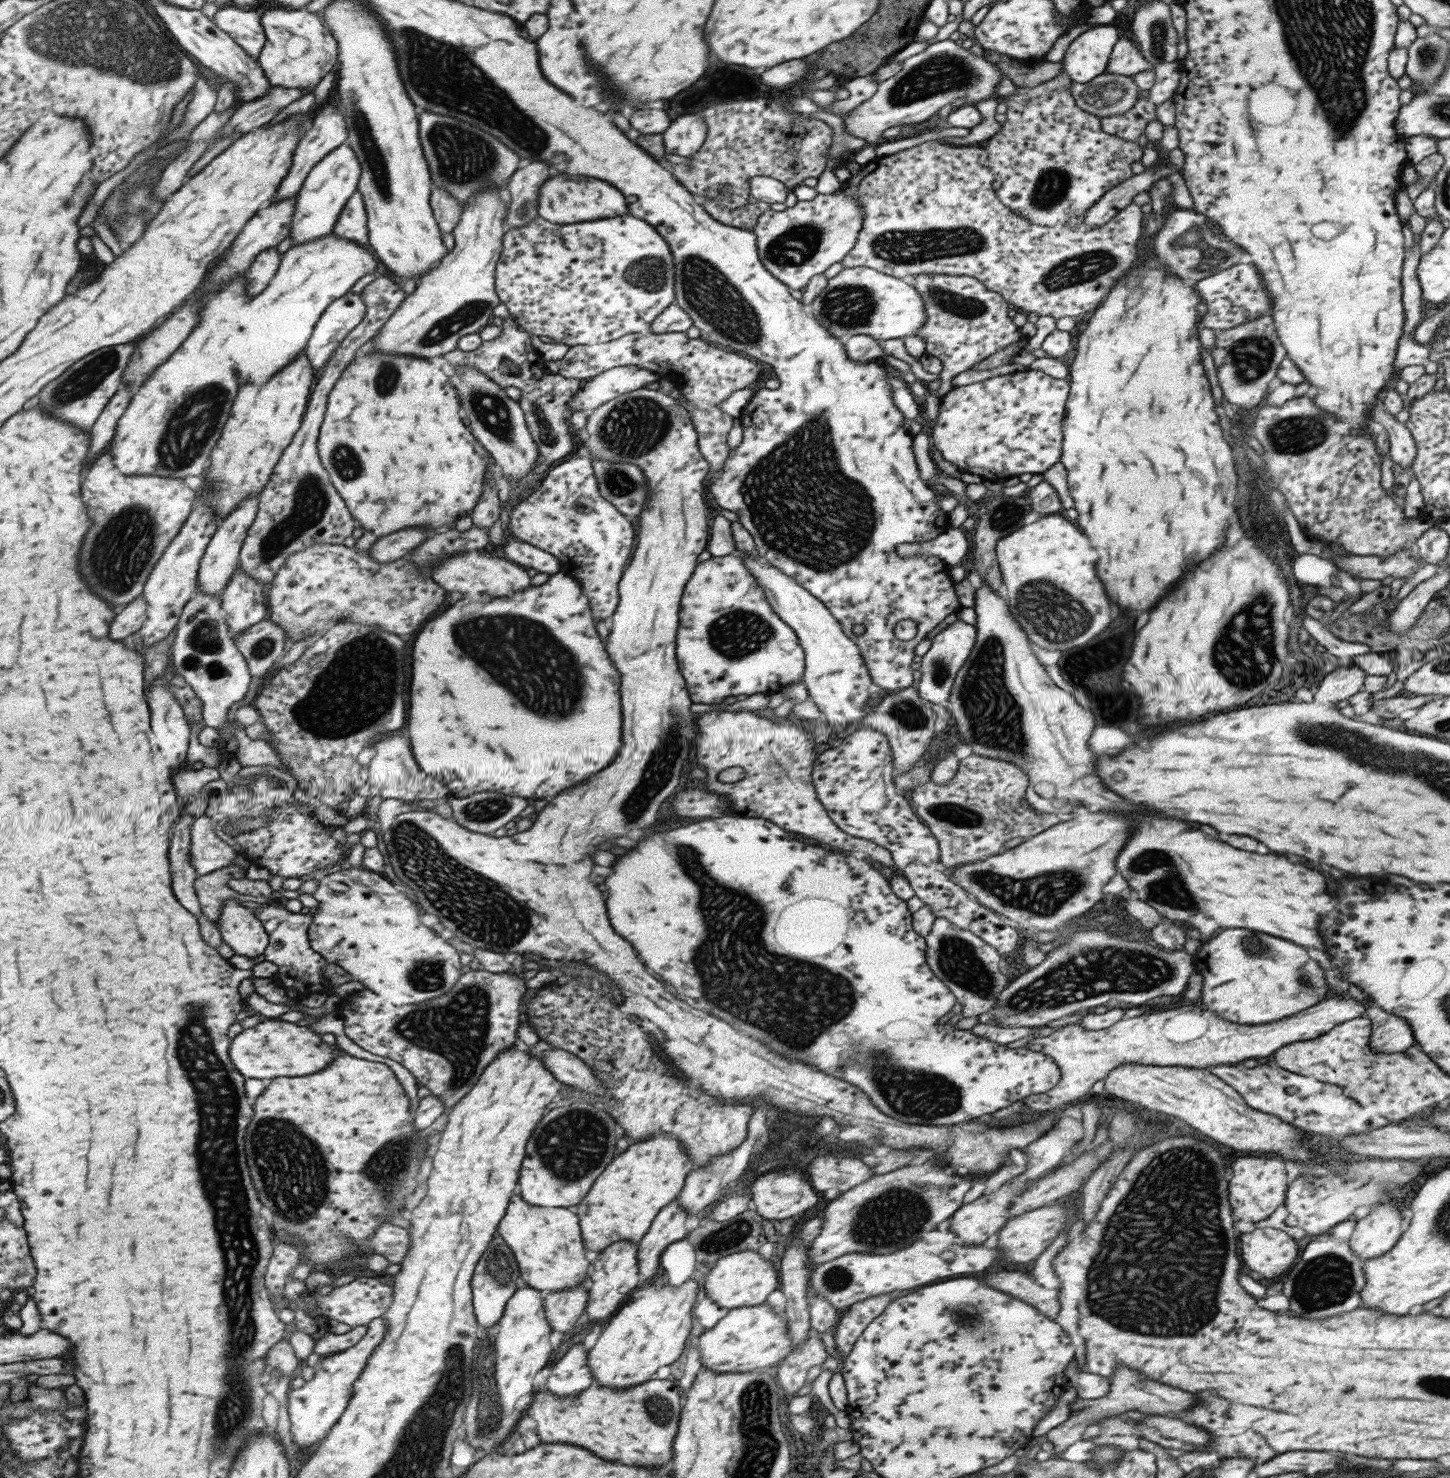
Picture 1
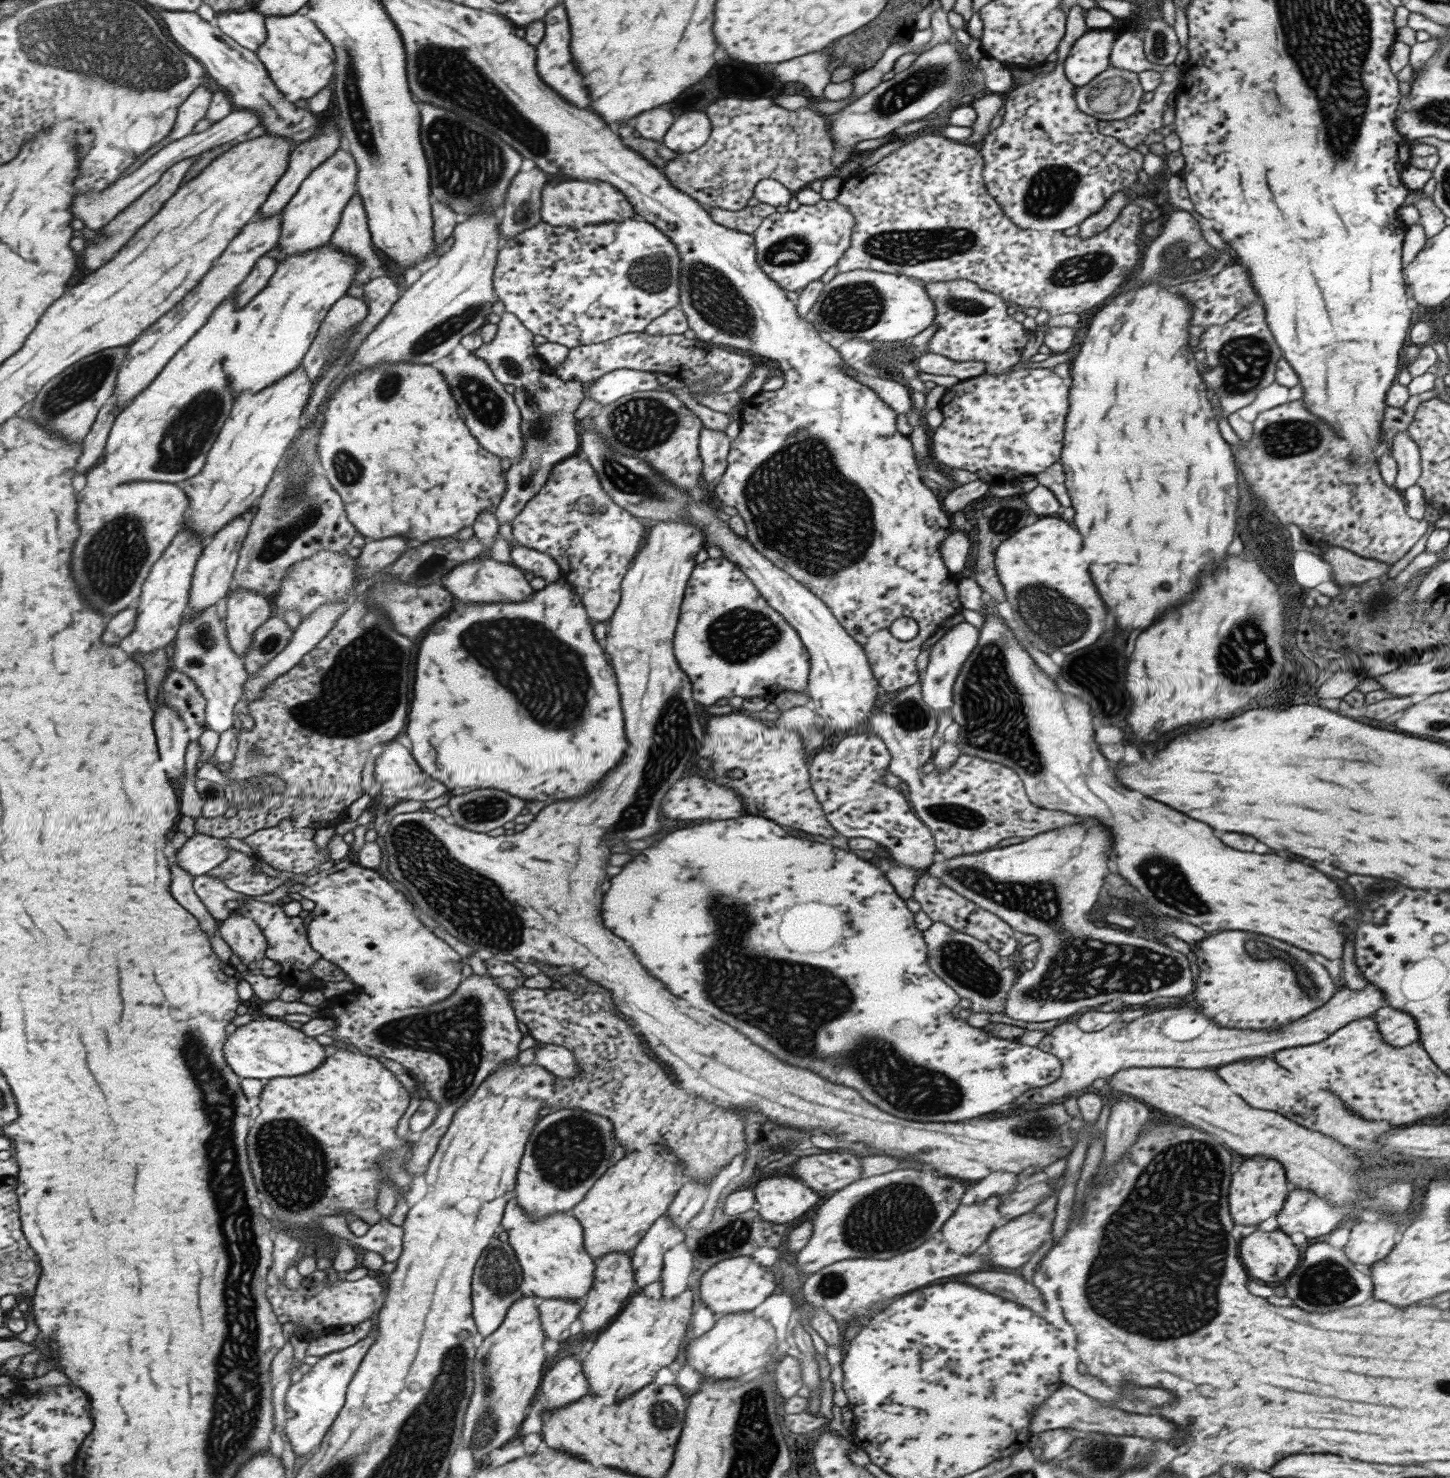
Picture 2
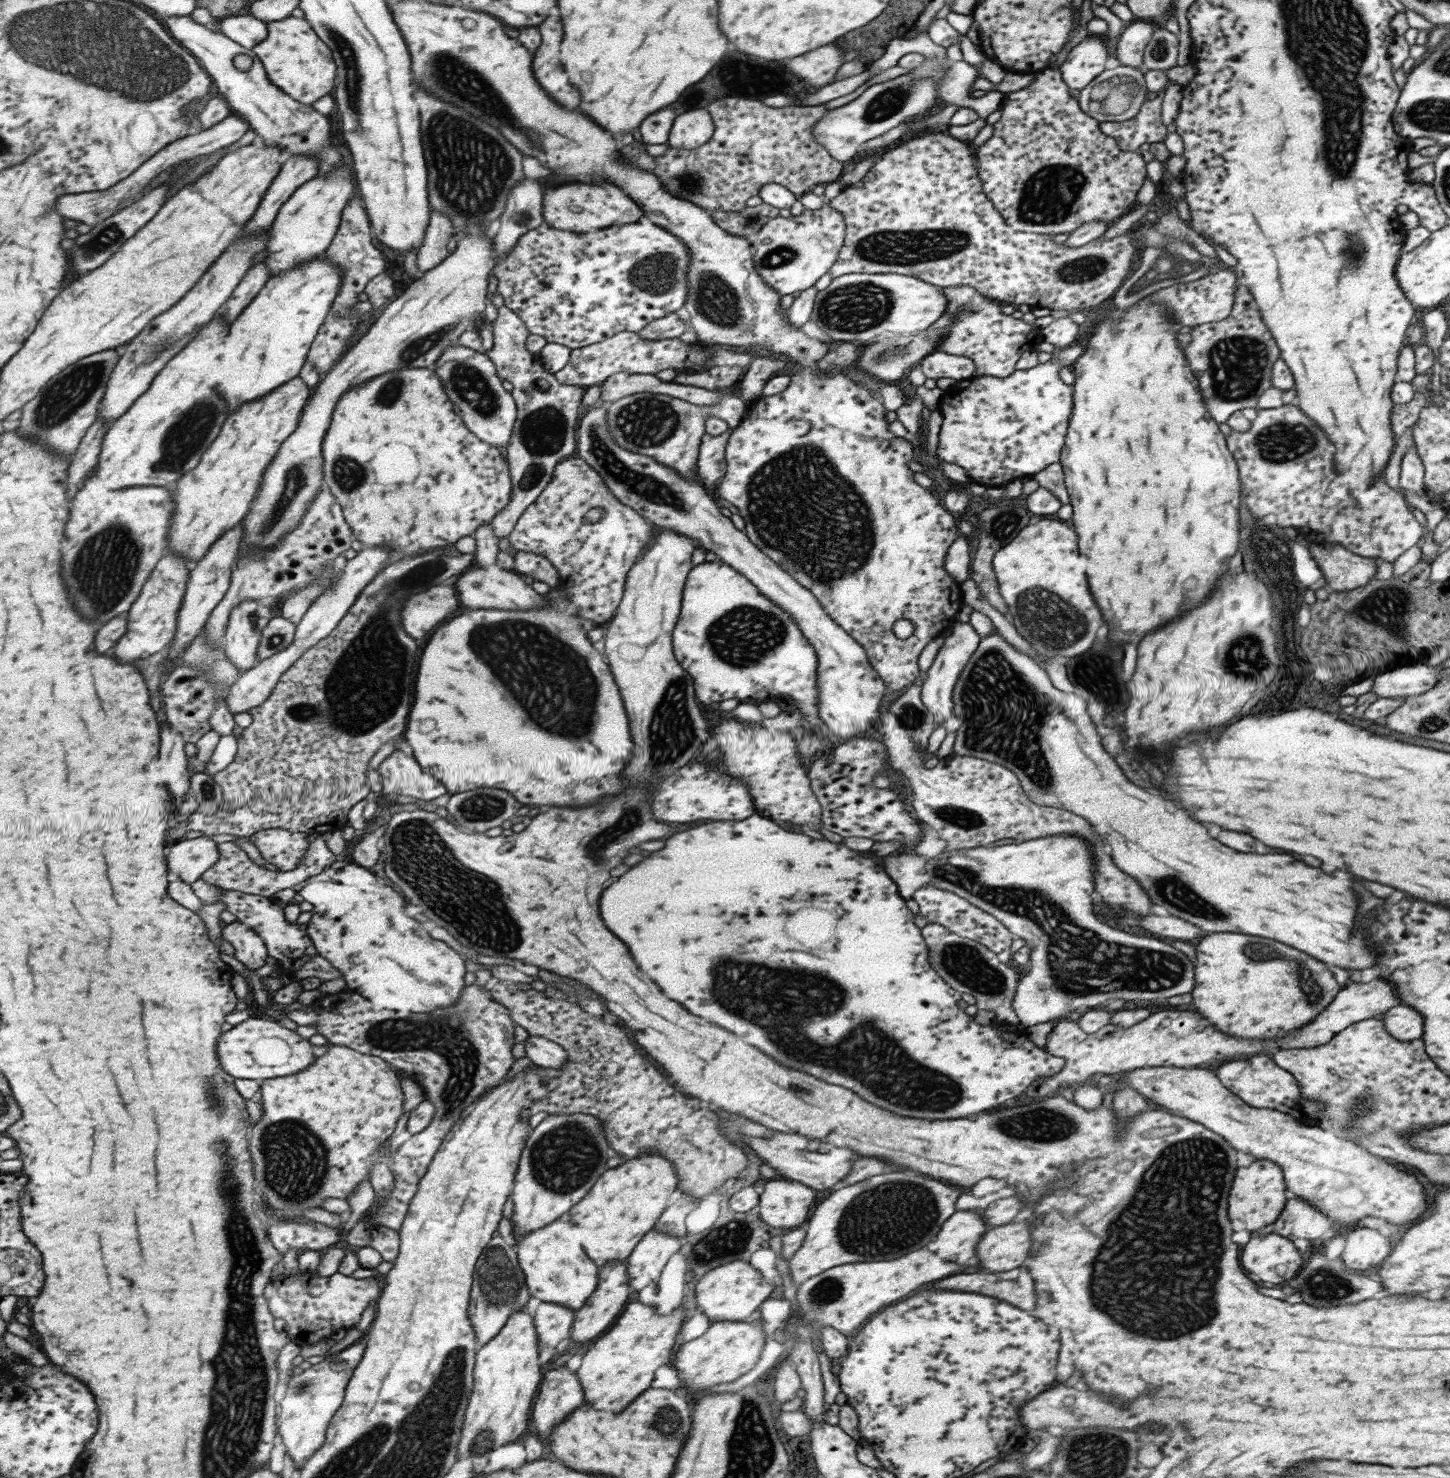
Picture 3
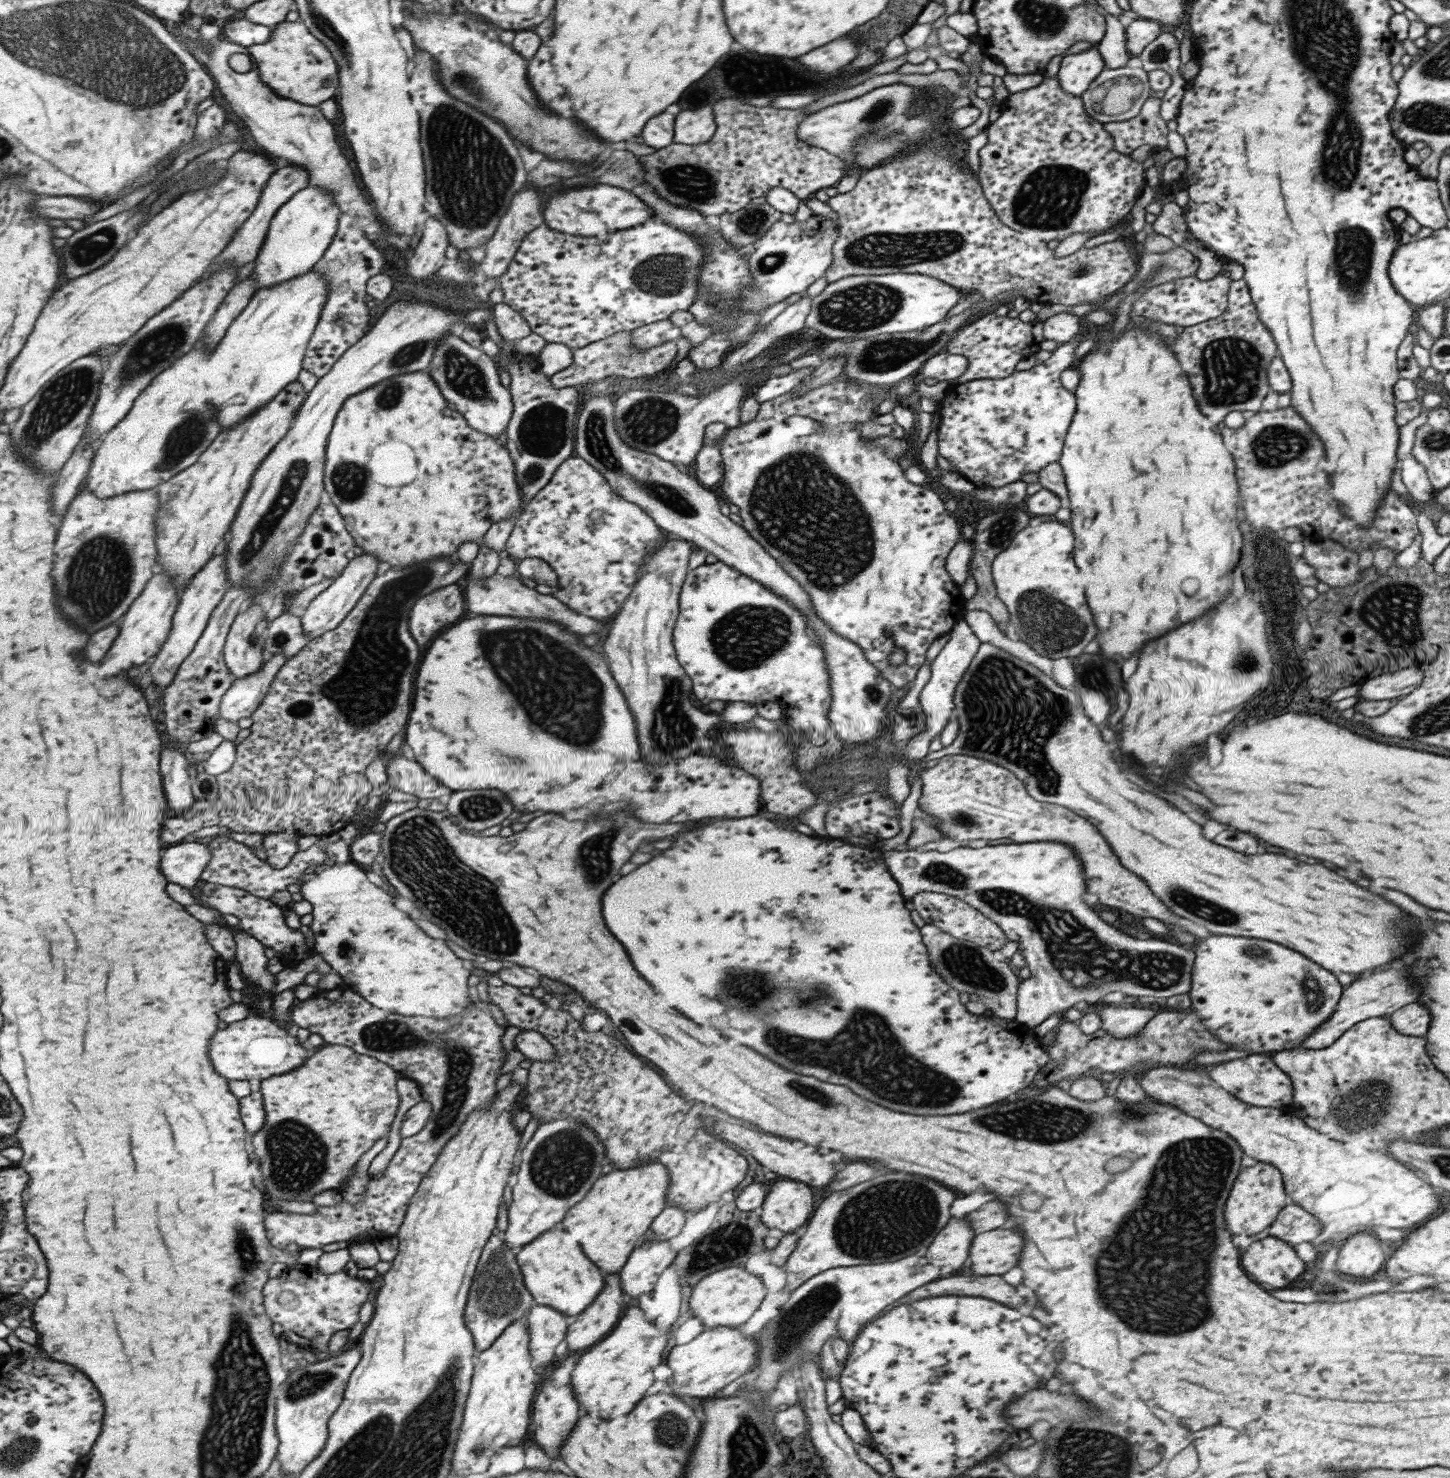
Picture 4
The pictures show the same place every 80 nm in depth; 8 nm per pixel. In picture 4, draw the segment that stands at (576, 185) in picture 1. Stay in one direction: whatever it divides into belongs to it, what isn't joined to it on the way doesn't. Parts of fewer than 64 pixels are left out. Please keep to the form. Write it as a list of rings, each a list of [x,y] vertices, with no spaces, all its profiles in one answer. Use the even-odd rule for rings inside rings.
[[[599,184],[593,188],[573,188],[565,192],[551,194],[547,200],[547,210],[543,208],[542,222],[547,228],[576,237],[597,236],[601,232],[615,232],[621,228],[631,228],[649,220],[653,212],[639,202],[633,194],[613,188],[607,184]]]

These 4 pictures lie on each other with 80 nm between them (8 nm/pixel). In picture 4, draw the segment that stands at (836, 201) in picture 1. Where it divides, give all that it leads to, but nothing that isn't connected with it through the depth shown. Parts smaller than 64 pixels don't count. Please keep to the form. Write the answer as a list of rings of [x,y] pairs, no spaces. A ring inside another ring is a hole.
[[[813,214],[802,222],[793,221],[791,224],[785,224],[779,219],[773,222],[764,235],[756,238],[751,244],[754,249],[747,257],[747,262],[752,282],[746,284],[738,296],[737,316],[760,314],[759,312],[763,312],[768,306],[784,300],[791,294],[803,293],[812,282],[823,277],[832,261],[831,249],[837,240],[838,227],[838,224],[832,223],[831,219],[823,219],[821,215]]]

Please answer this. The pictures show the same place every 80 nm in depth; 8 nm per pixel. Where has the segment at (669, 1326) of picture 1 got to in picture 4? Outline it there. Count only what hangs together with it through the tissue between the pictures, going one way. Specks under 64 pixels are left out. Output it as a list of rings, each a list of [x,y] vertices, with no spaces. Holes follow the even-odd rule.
[[[625,1306],[616,1325],[599,1342],[596,1342],[589,1352],[585,1352],[579,1358],[577,1366],[570,1373],[571,1388],[579,1406],[583,1408],[583,1412],[587,1412],[595,1418],[601,1418],[601,1420],[611,1420],[611,1418],[627,1415],[637,1404],[637,1400],[643,1398],[645,1390],[651,1386],[654,1377],[651,1374],[653,1366],[661,1364],[661,1352],[667,1344],[670,1333],[670,1329],[660,1331],[652,1322],[649,1322],[639,1307]]]

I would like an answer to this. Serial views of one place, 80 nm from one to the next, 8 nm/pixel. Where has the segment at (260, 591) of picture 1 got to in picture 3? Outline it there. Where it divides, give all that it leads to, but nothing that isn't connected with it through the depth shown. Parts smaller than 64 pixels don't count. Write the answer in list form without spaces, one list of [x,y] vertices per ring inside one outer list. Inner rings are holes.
[[[251,599],[240,602],[231,611],[223,645],[227,658],[235,663],[239,672],[254,669],[259,664],[263,629],[275,615],[276,611],[269,606]]]

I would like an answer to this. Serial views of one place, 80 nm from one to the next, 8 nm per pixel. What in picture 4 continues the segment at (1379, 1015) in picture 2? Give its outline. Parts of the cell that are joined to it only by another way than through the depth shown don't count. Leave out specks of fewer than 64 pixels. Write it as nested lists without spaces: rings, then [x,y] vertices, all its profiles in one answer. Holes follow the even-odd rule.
[[[1409,1004],[1386,1016],[1399,1034],[1424,1036],[1429,1028],[1429,1011],[1421,1004]]]

